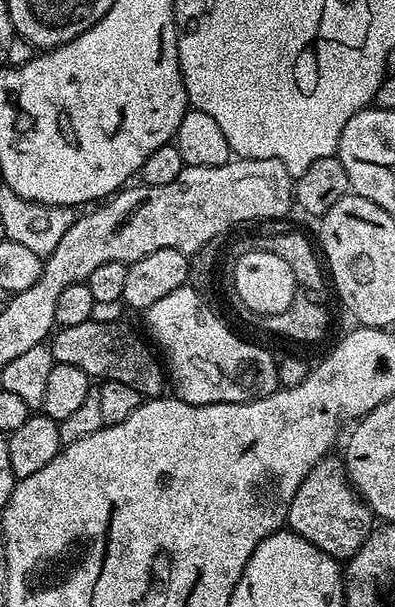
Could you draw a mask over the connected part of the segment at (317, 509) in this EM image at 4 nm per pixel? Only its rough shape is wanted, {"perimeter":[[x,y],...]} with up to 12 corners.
{"perimeter":[[342,458],[322,459],[293,493],[286,526],[340,561],[373,516]]}

